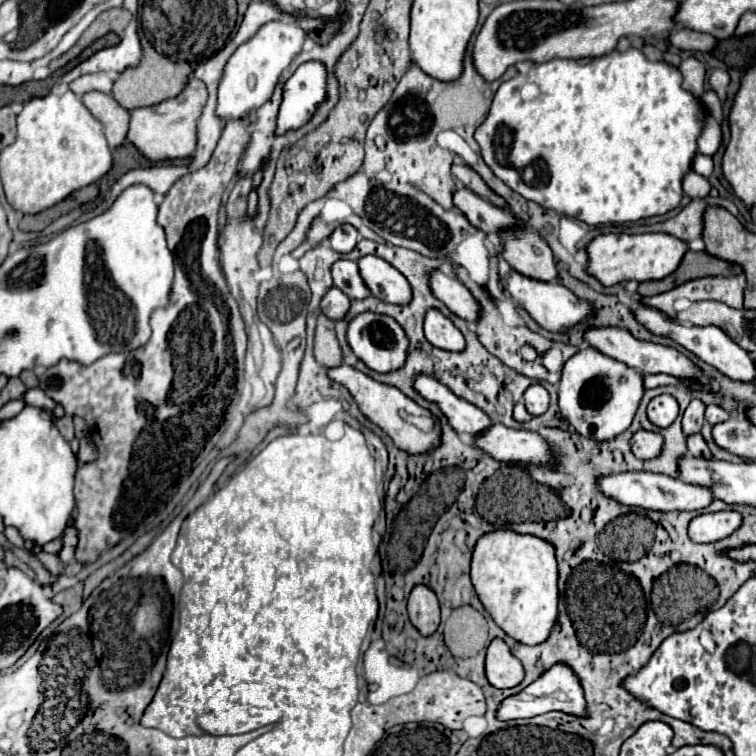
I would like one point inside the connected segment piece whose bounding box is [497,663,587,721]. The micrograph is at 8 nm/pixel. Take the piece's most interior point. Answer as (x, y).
(557, 690)

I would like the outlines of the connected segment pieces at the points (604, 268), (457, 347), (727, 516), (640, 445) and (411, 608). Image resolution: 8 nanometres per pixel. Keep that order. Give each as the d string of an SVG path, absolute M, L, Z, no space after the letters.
M607 233L607 235L595 237L587 245L589 273L595 275L607 287L617 285L617 283L625 283L629 279L655 281L655 279L663 279L669 273L673 273L679 267L687 249L689 247L683 239L677 239L669 233L643 233L643 235Z
M429 309L425 315L425 337L431 345L445 351L463 351L463 333L439 309Z
M719 511L697 515L689 525L689 537L695 543L713 543L729 537L743 523L741 513L737 511Z
M643 431L641 433L635 433L633 435L633 441L631 441L631 449L633 449L633 455L637 459L655 459L661 455L663 451L663 437L659 433L653 433L653 431Z
M415 585L409 599L407 611L411 623L421 635L433 635L439 627L439 601L427 585Z

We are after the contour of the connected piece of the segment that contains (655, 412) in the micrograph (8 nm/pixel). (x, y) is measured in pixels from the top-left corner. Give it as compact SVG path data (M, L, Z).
M659 395L647 405L647 417L657 427L669 427L679 413L679 405L671 395Z

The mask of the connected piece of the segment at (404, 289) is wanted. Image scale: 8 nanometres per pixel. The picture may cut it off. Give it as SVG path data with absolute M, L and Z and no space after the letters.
M369 255L359 259L359 269L369 291L385 301L395 305L407 305L411 301L411 285L409 281L385 259Z

